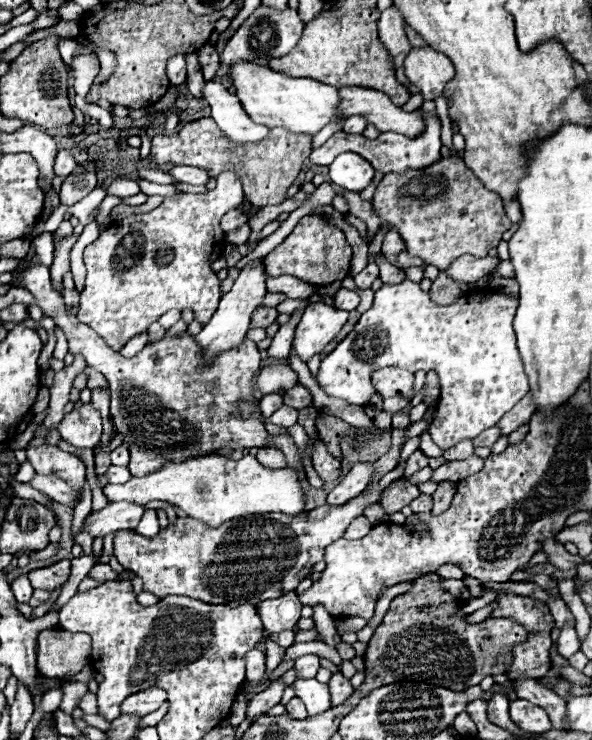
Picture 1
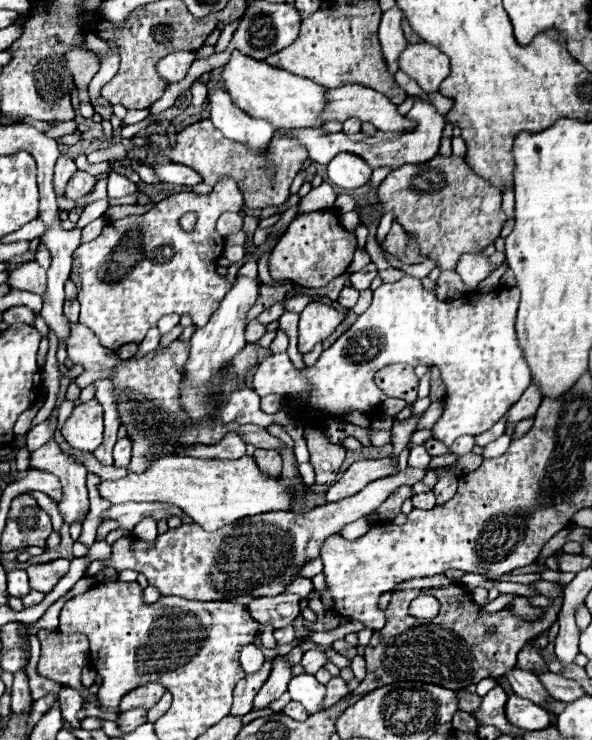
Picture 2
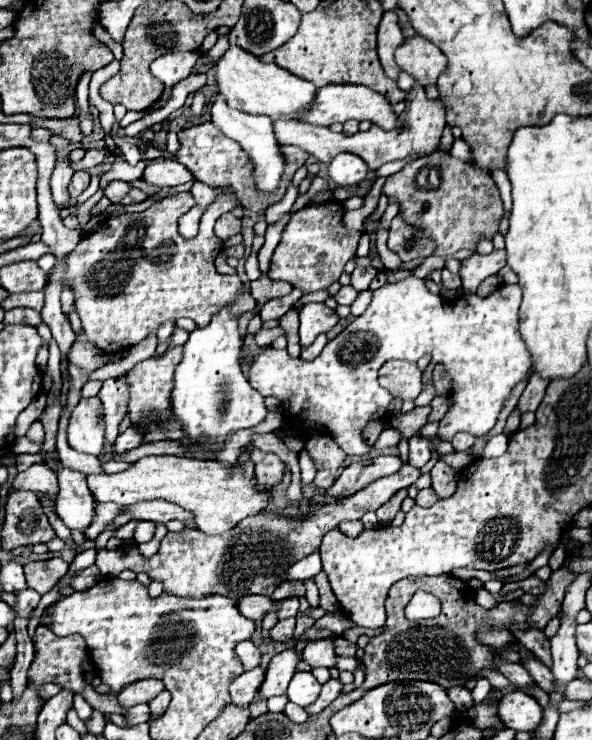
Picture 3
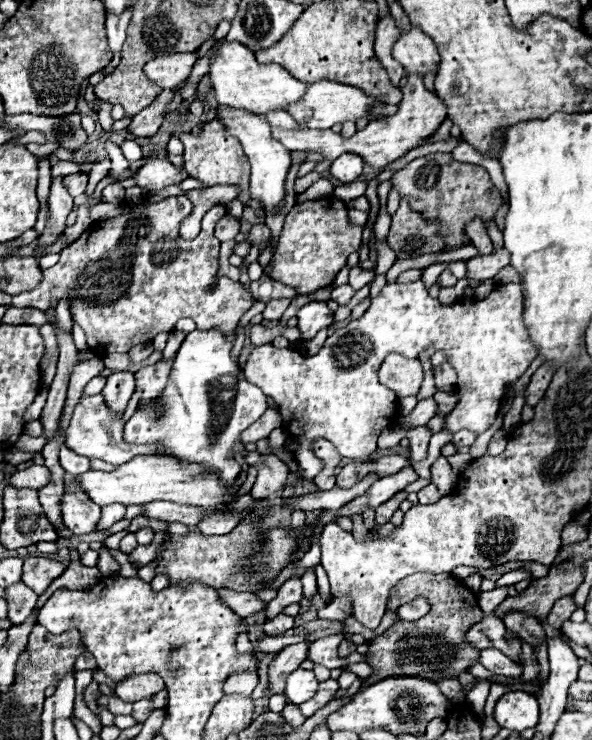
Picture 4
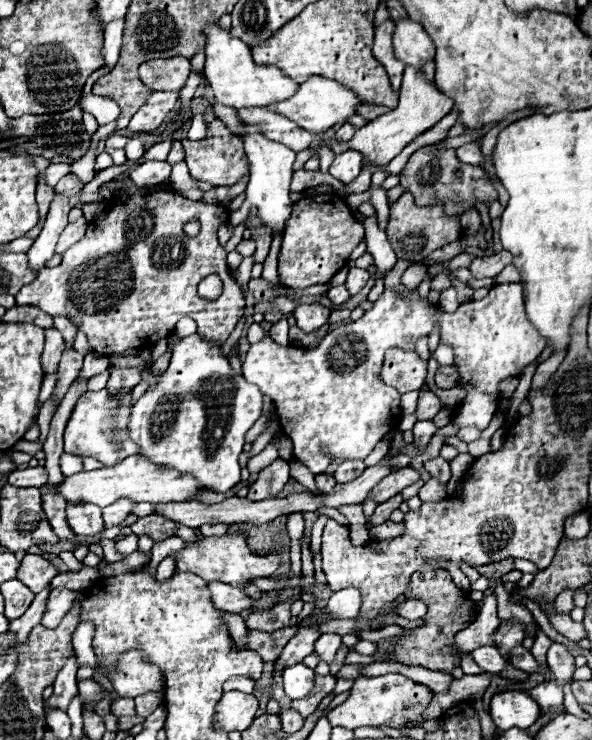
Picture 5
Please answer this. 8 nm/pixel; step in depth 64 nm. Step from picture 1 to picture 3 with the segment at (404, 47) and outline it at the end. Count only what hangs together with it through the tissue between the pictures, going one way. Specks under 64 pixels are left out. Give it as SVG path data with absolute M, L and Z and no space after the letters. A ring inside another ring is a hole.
M392 10L384 12L382 22L378 26L378 56L386 76L392 80L398 80L400 74L400 66L394 62L394 50L396 46L400 46L402 40L404 36L402 30L398 28L398 16Z

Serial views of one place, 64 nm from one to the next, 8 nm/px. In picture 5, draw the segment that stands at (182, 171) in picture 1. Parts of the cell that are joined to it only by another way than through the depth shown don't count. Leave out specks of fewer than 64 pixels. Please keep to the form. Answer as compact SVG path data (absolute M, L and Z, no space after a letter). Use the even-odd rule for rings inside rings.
M146 160L144 164L136 166L130 178L134 180L136 186L156 186L156 184L166 184L170 180L172 168L166 162L160 160Z

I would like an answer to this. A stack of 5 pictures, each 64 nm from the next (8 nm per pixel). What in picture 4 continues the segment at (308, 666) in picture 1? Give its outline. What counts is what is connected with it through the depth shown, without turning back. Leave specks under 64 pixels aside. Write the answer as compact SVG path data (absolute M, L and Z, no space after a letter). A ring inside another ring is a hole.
M334 634L334 636L314 640L308 650L308 658L314 660L316 664L326 666L326 668L341 668L349 663L366 661L366 656L357 652L346 658L338 658L337 650L342 640L344 640L344 634Z

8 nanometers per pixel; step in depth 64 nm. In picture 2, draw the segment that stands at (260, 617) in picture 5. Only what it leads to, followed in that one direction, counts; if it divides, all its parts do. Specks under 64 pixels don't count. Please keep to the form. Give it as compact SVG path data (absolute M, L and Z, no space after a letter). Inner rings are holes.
M288 624L288 626L280 628L280 630L274 630L274 638L276 638L278 644L292 642L294 640L294 628L292 628L292 624Z

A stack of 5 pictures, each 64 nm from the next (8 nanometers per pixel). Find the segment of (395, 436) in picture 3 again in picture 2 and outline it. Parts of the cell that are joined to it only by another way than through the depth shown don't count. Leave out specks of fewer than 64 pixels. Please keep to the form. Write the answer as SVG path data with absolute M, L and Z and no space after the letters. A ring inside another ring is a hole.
M371 429L370 440L374 446L380 447L385 444L391 443L391 439L392 435L390 431Z

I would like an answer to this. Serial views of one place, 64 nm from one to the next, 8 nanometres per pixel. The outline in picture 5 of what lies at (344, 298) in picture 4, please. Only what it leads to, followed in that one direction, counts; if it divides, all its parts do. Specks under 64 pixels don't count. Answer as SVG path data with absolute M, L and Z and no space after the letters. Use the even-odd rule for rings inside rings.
M334 286L334 288L330 288L330 290L326 292L326 296L330 298L332 304L344 304L344 302L350 298L350 294L348 294L348 290L346 290L344 286Z

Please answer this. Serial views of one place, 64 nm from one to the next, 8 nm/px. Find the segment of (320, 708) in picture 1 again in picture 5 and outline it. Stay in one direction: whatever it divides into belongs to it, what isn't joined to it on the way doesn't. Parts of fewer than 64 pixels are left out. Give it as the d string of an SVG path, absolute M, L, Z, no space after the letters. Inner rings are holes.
M302 662L292 664L288 668L284 668L282 672L282 682L284 682L284 690L286 694L296 700L296 698L304 698L308 696L308 690L312 690L312 682L314 682L314 670L304 666Z

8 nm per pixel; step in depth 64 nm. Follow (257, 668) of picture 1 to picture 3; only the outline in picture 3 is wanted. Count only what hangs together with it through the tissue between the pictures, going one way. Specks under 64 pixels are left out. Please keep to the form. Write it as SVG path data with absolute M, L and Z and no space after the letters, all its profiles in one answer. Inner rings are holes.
M250 640L240 642L238 648L236 648L236 654L240 656L240 660L246 666L246 670L252 670L252 668L256 668L260 664L260 650Z

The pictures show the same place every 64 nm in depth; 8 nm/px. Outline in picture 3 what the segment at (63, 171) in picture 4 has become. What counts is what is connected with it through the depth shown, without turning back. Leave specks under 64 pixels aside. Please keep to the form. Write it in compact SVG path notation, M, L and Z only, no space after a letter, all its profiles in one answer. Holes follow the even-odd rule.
M116 147L114 152L108 149L102 151L90 150L86 152L84 158L80 162L70 161L70 166L74 171L85 170L87 168L92 168L103 163L106 157L114 154L118 154L120 156L123 155L119 147Z

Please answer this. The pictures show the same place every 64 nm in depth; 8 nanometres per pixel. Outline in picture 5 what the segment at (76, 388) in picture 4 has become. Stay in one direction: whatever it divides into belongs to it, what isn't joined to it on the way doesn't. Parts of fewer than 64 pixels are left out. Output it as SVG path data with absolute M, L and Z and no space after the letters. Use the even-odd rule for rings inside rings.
M90 352L90 354L86 354L86 358L84 358L84 368L82 368L80 376L82 376L82 378L92 378L92 376L104 372L108 366L110 366L108 356L96 352Z

